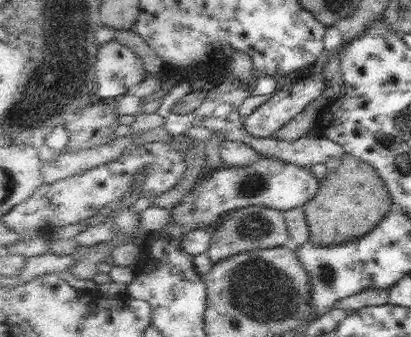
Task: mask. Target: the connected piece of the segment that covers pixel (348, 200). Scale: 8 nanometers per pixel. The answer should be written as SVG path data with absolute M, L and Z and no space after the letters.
M350 153L342 158L339 168L327 174L326 178L321 181L321 185L322 189L318 192L318 196L310 200L304 208L310 224L312 240L322 246L346 244L368 235L378 224L382 223L382 220L386 219L386 216L390 215L395 204L389 186L386 185L376 167L364 160L358 160L358 157Z

